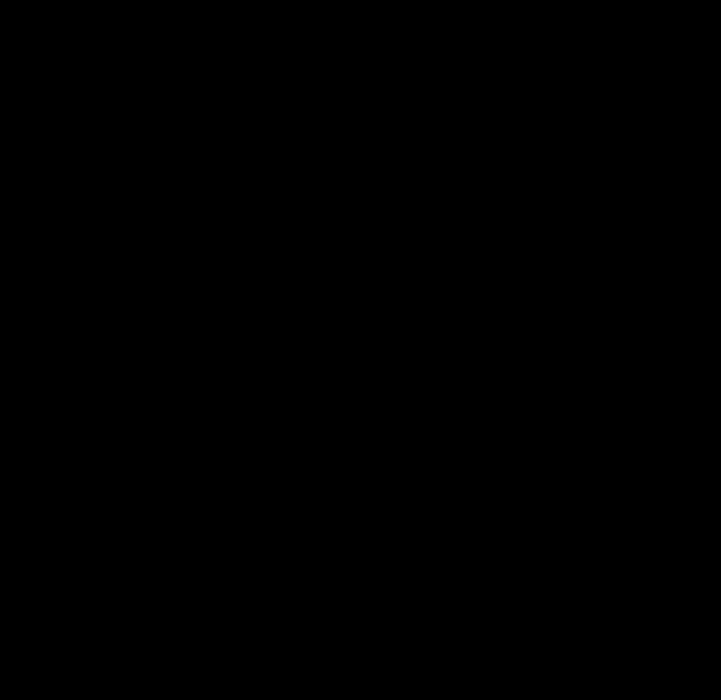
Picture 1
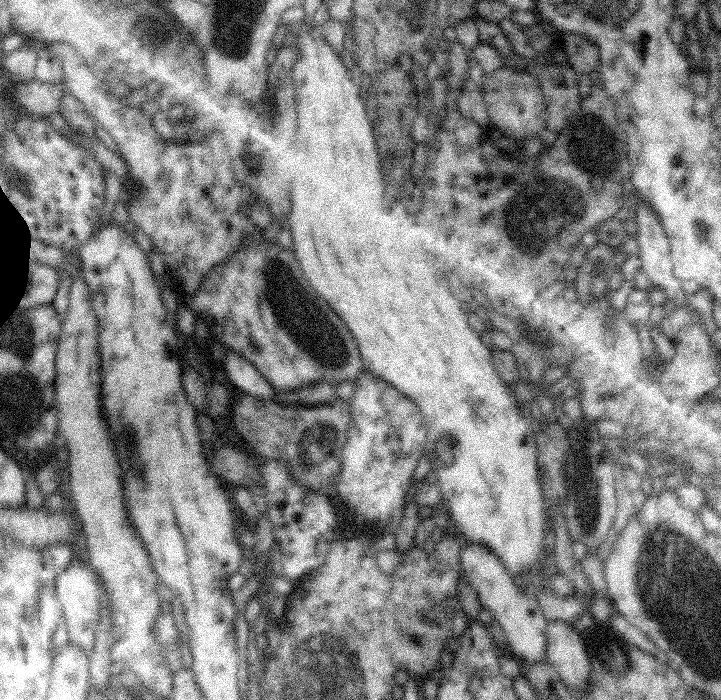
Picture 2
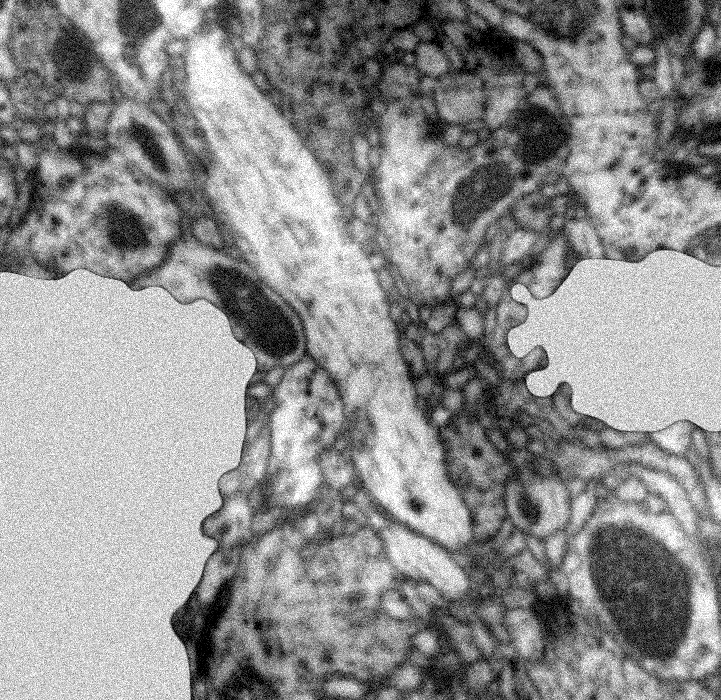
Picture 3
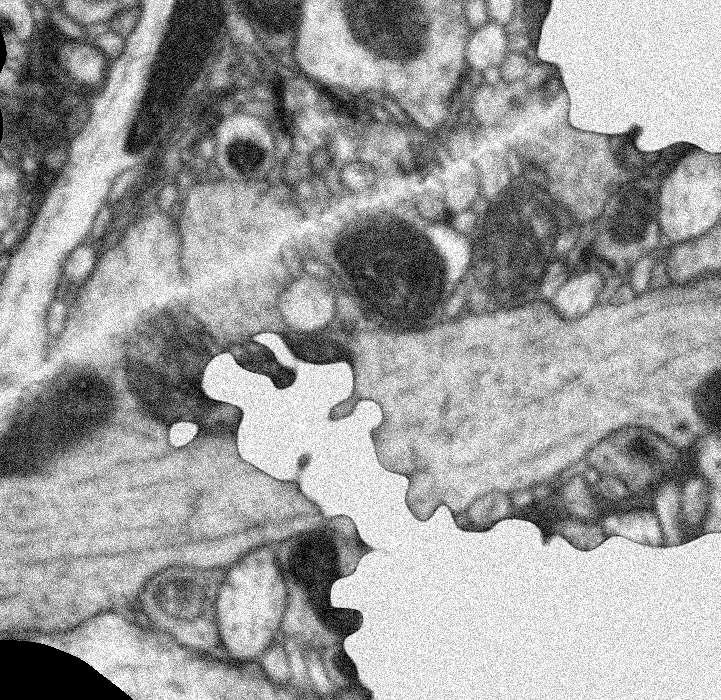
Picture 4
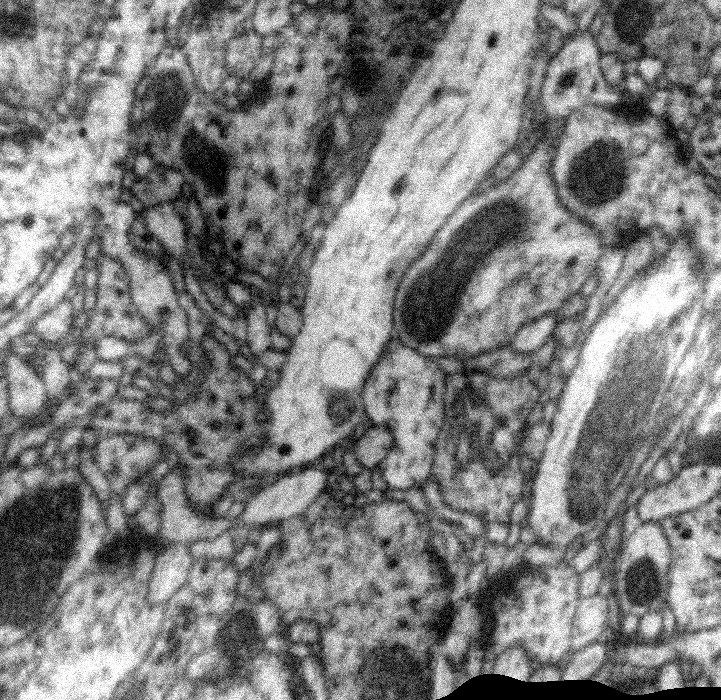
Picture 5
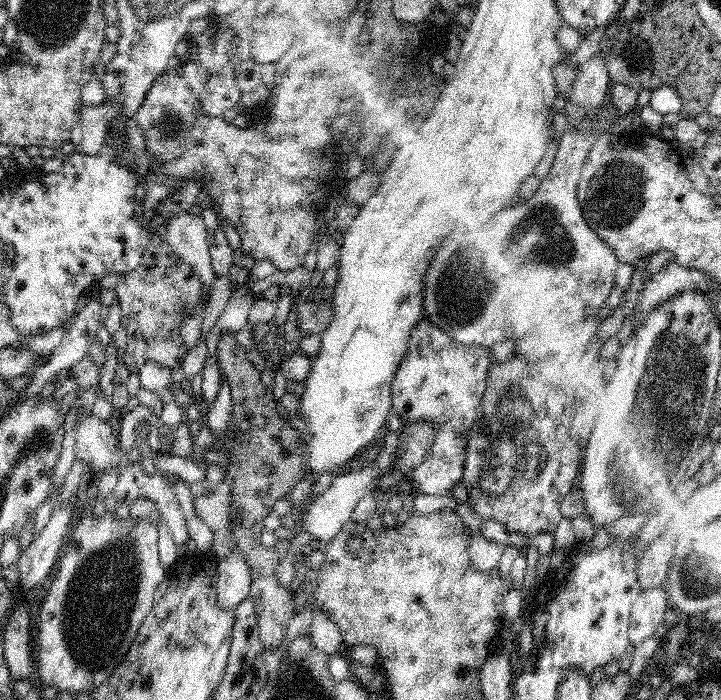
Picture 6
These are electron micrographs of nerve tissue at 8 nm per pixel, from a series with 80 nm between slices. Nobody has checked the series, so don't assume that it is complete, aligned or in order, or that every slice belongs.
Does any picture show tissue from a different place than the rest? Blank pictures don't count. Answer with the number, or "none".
4

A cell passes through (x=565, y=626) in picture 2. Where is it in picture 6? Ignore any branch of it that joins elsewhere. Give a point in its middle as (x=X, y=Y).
(x=234, y=579)

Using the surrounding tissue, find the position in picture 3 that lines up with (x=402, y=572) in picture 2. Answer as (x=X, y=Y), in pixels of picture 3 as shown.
(x=324, y=568)

